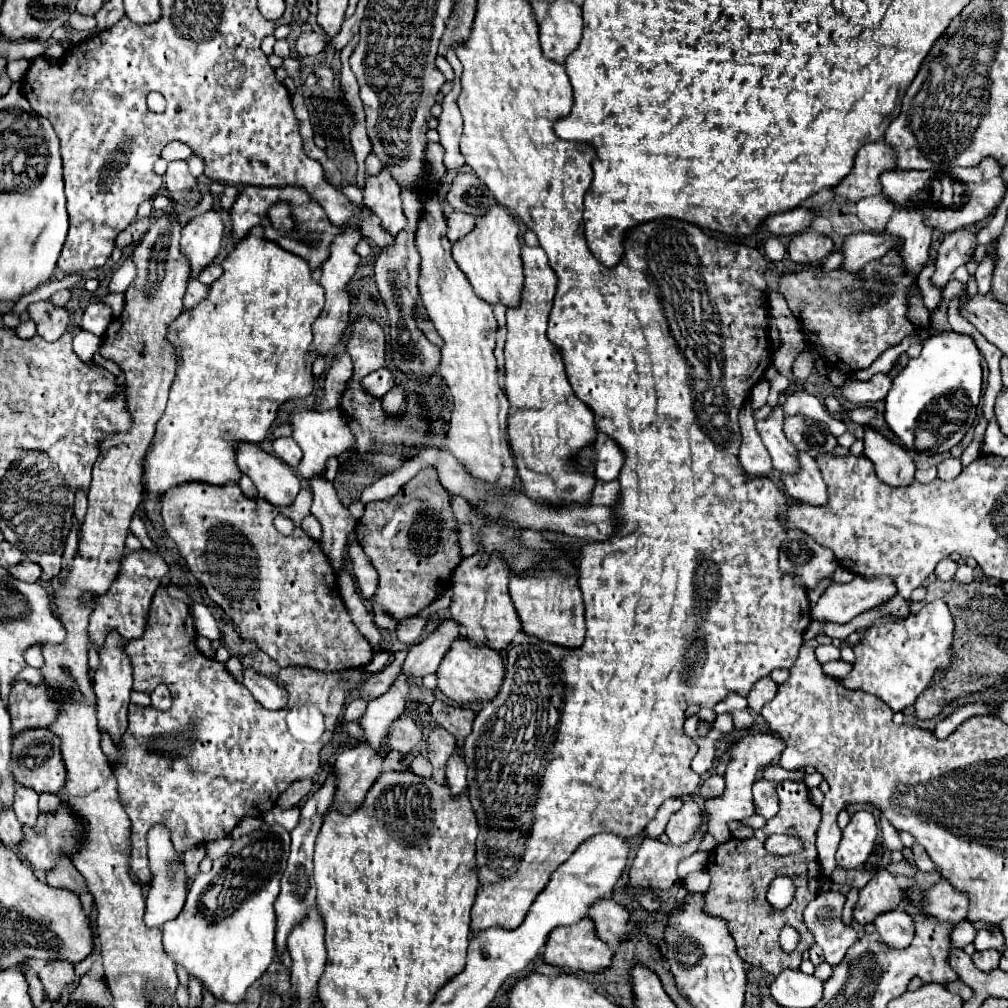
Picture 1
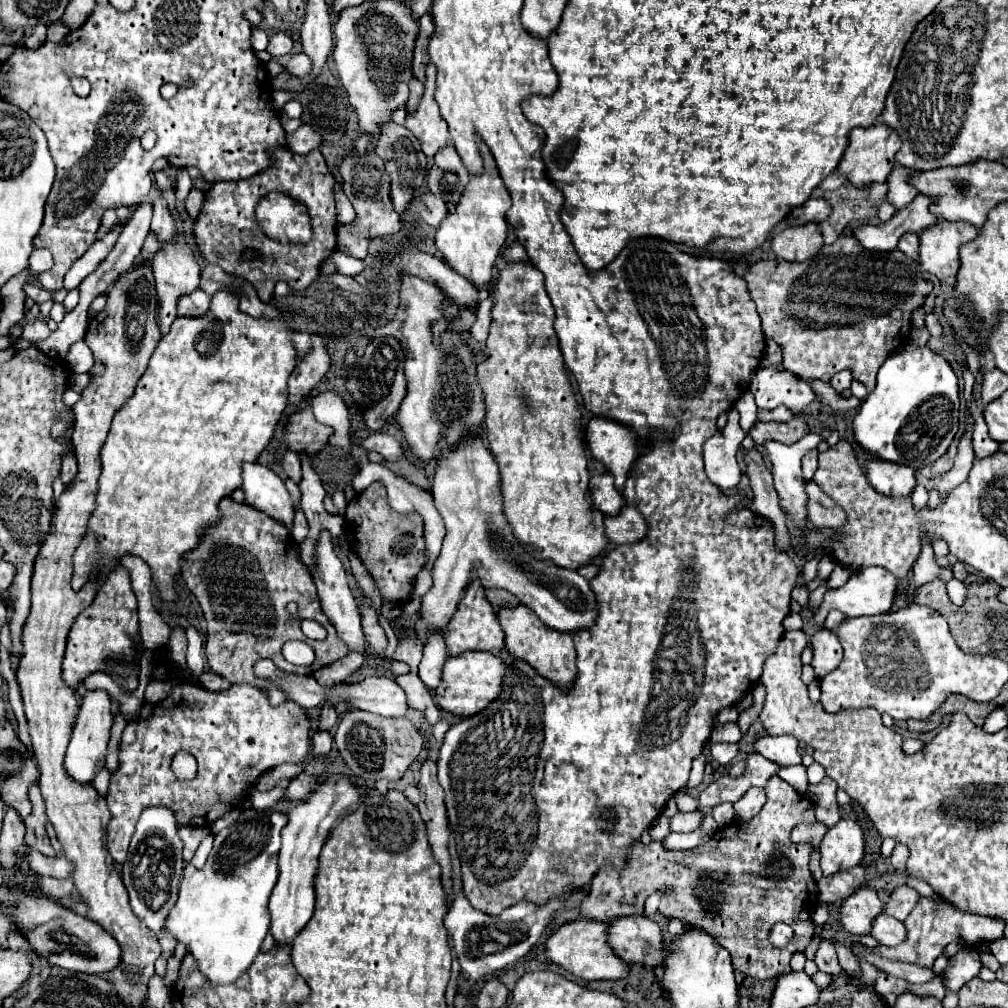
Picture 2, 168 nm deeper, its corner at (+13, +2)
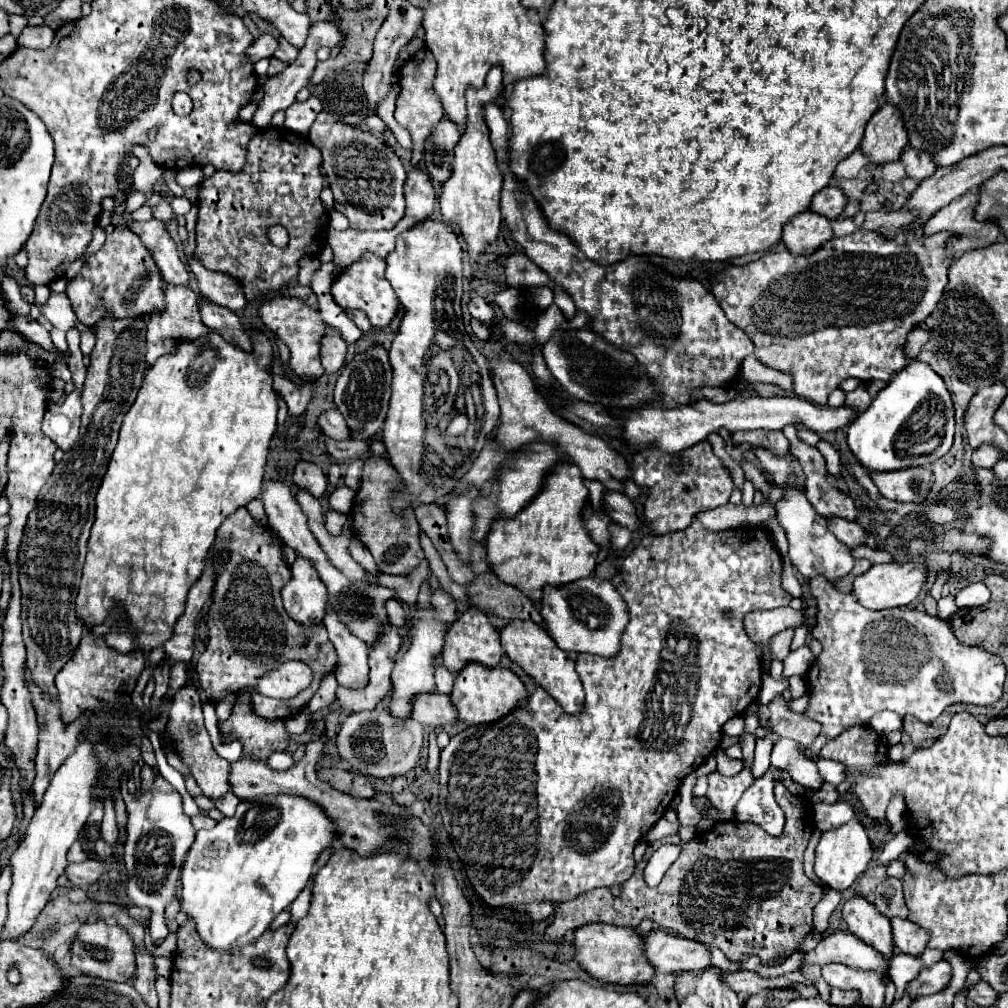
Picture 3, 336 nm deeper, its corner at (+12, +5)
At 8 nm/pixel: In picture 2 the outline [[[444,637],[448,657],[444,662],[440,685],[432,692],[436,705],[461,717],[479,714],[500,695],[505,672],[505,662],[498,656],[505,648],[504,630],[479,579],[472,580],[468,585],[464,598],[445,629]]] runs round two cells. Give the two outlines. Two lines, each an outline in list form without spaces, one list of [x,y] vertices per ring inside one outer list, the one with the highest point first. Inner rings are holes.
[[[479,579],[468,585],[464,598],[460,600],[456,613],[445,629],[445,643],[448,655],[458,655],[466,651],[483,651],[498,655],[505,648],[505,635],[497,621],[497,612],[486,597],[486,589]]]
[[[466,651],[448,655],[443,666],[440,685],[434,689],[433,697],[441,710],[468,717],[479,714],[500,695],[505,662],[498,655],[483,651]]]

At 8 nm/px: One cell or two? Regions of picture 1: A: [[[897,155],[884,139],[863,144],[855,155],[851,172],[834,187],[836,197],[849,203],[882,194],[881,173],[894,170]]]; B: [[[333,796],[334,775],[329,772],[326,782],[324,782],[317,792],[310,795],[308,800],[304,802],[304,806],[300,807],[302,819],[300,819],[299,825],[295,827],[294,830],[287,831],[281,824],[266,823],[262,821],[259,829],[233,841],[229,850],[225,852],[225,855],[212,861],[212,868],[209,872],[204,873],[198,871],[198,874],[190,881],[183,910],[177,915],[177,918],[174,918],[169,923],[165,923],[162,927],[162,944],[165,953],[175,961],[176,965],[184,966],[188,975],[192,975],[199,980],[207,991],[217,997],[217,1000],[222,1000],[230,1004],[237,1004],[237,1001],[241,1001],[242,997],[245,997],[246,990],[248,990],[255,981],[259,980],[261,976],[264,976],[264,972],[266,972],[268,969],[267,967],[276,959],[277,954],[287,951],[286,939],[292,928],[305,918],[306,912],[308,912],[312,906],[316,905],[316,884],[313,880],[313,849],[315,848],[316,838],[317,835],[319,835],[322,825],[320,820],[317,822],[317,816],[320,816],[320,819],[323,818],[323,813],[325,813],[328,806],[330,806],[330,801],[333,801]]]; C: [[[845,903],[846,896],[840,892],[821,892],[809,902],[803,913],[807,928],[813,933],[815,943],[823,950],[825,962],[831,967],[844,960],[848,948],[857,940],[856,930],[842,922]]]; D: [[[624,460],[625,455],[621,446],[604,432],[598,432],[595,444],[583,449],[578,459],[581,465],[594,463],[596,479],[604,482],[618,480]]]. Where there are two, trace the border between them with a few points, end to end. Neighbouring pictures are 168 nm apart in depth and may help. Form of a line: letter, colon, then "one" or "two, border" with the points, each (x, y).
A: one
B: two, border (290, 831), (289, 853), (273, 904), (274, 944), (277, 953)
C: one
D: one

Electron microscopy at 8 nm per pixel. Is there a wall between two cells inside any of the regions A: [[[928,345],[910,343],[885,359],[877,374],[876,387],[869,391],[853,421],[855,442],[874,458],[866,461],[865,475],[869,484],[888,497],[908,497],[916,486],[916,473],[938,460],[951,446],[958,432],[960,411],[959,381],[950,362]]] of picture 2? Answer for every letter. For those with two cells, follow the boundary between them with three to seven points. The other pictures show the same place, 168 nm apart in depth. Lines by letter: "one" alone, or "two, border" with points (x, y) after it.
A: two, border (874, 457), (895, 461), (898, 464), (912, 465), (918, 469)

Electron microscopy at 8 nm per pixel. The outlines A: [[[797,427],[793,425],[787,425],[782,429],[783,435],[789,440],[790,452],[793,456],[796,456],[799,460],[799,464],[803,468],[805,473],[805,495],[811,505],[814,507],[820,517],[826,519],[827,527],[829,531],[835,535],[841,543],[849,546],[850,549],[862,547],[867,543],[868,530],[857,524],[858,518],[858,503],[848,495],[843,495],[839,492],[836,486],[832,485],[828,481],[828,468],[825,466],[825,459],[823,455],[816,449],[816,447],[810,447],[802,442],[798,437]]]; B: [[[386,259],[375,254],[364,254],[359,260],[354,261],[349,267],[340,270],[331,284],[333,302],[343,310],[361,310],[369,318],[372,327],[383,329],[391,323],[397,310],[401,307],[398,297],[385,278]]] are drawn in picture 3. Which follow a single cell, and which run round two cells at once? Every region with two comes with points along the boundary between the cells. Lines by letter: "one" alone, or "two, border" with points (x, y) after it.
A: two, border (826, 520), (831, 515), (836, 515), (856, 522)
B: one

